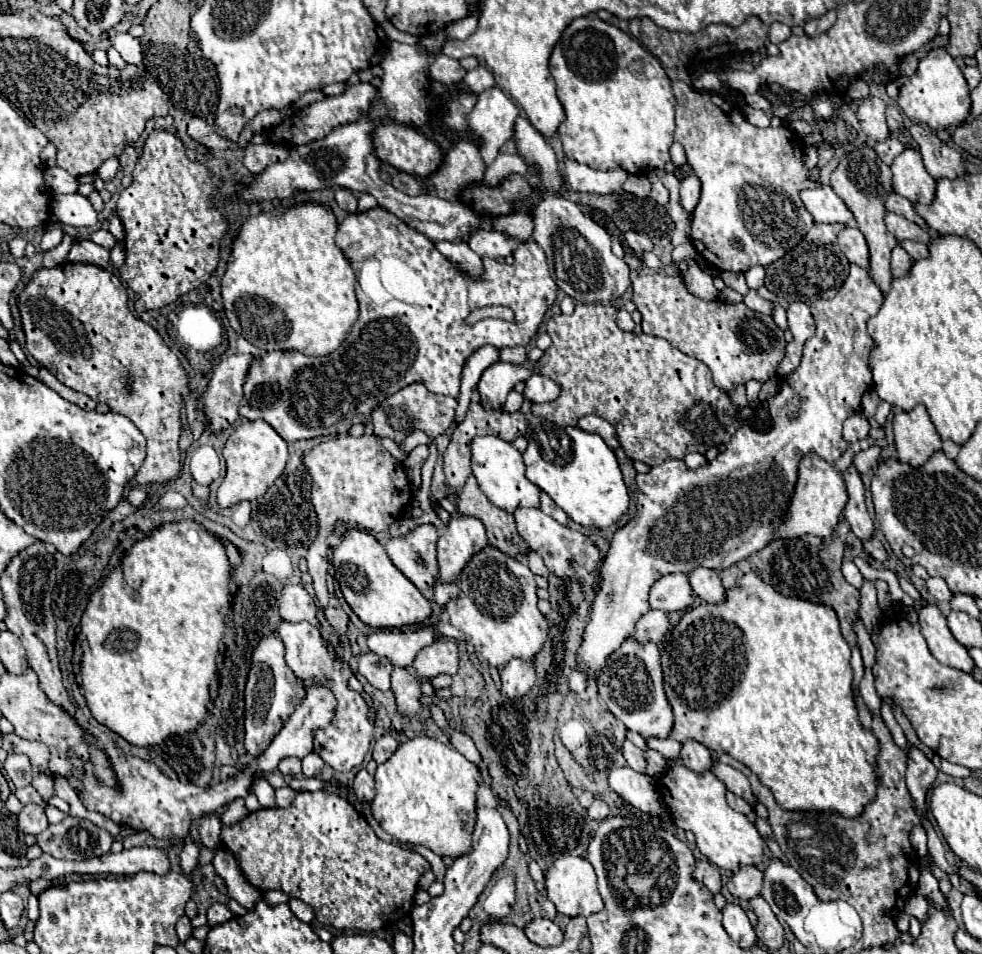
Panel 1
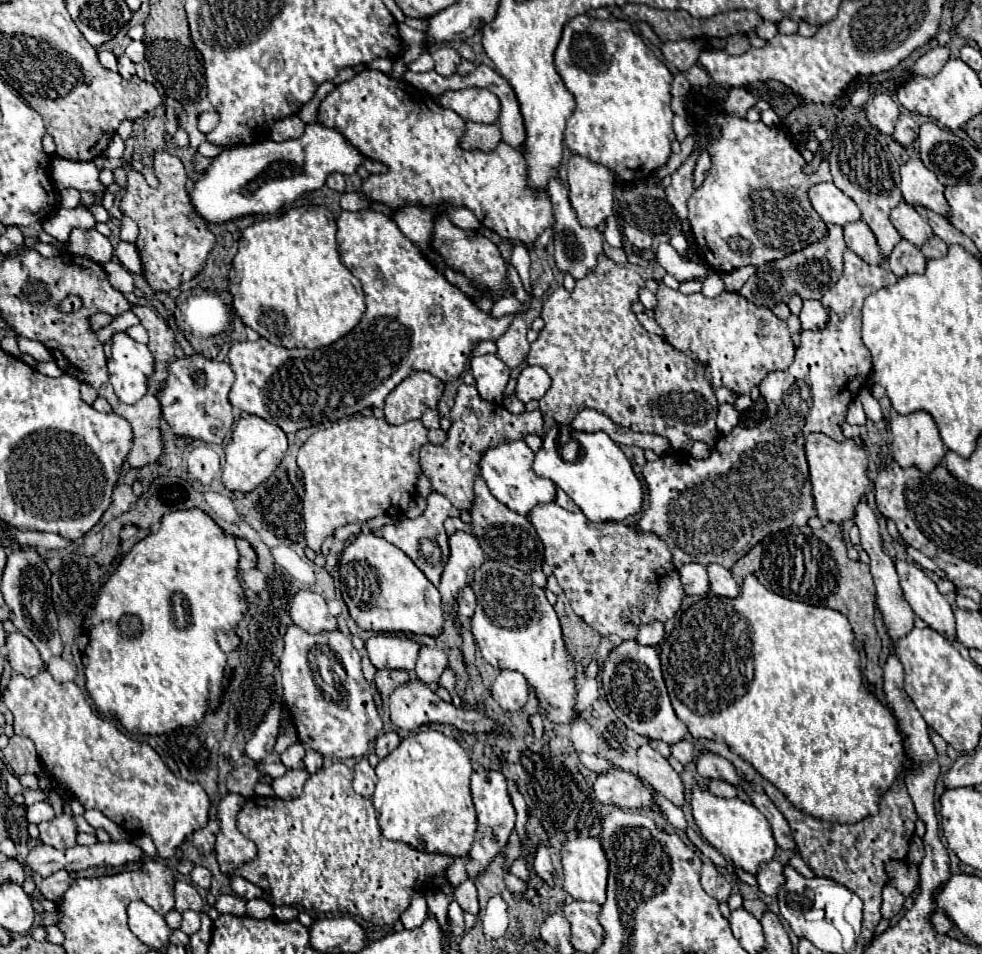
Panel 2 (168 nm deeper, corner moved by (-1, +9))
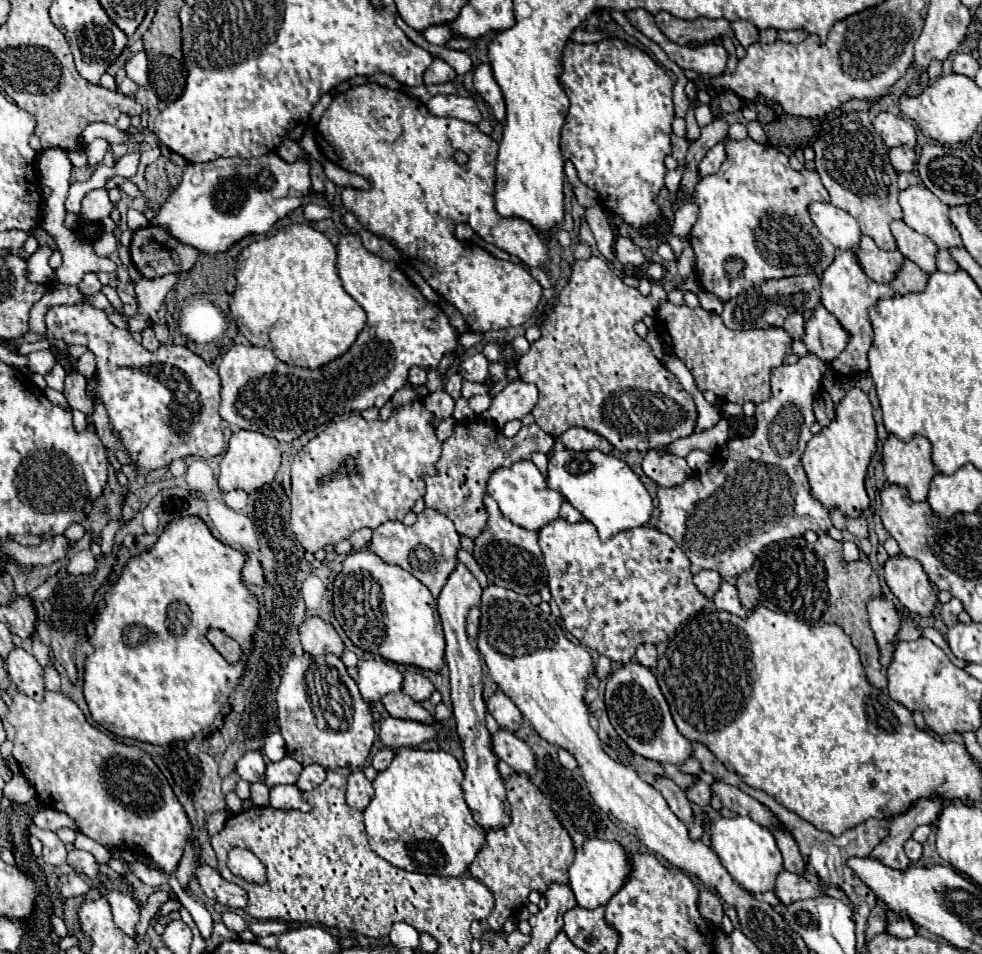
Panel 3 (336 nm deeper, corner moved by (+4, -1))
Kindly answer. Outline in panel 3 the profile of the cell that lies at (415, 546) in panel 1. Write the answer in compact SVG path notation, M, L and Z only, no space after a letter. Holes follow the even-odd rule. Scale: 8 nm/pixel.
M426 508L422 514L418 514L416 522L412 526L404 526L402 522L386 522L380 528L374 530L370 550L378 554L384 562L398 564L412 576L416 576L436 598L448 578L448 574L456 568L456 550L460 546L458 532L454 528L454 522L446 518L444 514Z

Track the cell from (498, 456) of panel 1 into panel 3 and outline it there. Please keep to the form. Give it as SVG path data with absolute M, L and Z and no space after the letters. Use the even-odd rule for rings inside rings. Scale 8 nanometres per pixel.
M520 460L508 468L498 468L488 480L488 494L498 502L504 518L526 530L540 530L544 524L556 520L564 500L562 494L546 488L544 476L530 460Z

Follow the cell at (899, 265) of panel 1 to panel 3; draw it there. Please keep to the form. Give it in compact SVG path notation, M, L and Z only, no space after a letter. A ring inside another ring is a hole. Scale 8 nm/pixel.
M904 260L902 266L900 266L900 270L896 272L896 276L892 278L890 286L898 294L908 294L908 292L920 292L920 290L924 290L926 280L928 280L926 272L922 272L912 260Z

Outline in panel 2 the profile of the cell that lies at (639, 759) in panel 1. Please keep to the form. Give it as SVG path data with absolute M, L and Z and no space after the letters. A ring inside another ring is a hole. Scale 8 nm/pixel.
M649 744L639 748L639 768L637 774L649 782L661 796L671 800L677 806L685 804L685 786L681 776L671 768L667 758L663 758L657 750L653 750Z

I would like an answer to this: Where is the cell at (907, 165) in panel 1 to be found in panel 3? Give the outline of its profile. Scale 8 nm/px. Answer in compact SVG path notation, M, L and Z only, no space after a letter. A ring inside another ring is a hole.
M908 186L900 190L900 206L904 222L916 232L928 236L938 248L962 246L956 226L948 218L948 206L938 200L926 186Z

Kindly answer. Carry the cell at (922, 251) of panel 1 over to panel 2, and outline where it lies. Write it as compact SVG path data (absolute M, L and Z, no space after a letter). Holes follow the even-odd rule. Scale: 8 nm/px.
M933 236L931 240L927 240L927 242L921 246L921 252L923 252L927 258L941 258L941 256L947 254L947 244L945 244L941 238Z

